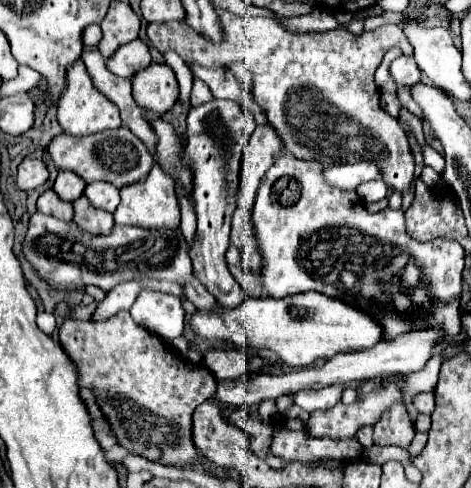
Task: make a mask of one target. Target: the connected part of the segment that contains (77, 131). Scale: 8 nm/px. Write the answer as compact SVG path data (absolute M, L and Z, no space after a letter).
M77 59L67 69L67 85L57 101L57 121L63 127L63 131L69 135L91 135L95 131L115 129L121 125L119 107L115 107L115 103L107 101L105 95L93 85L83 59Z

